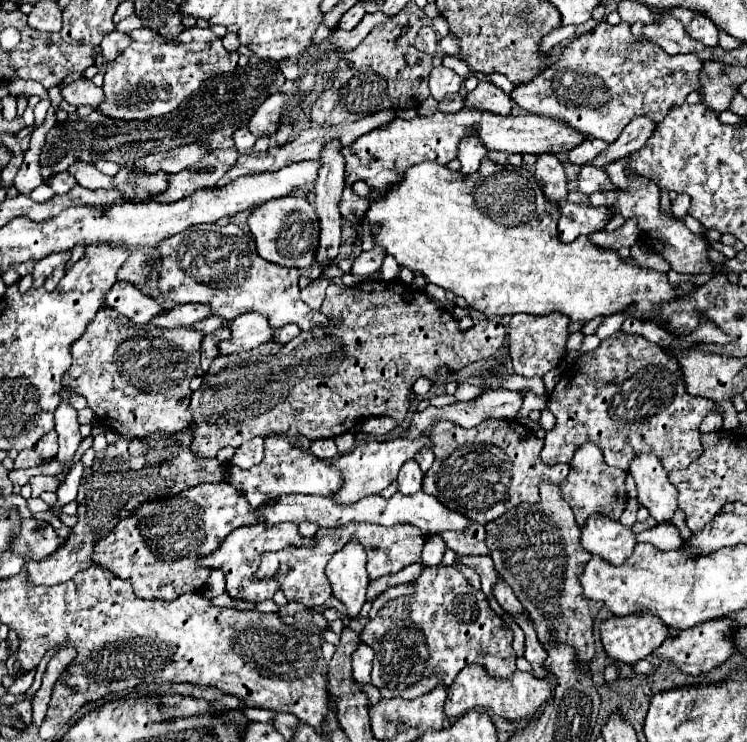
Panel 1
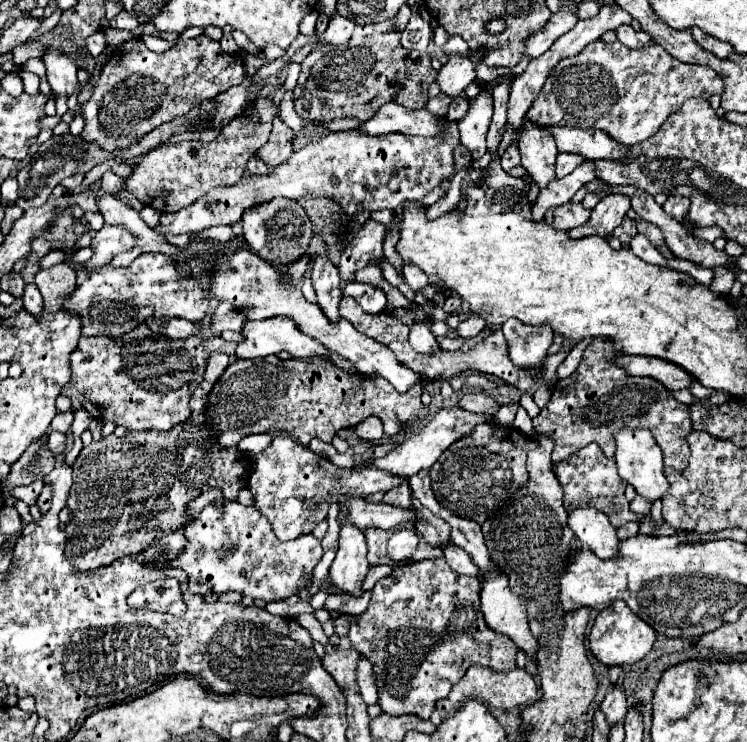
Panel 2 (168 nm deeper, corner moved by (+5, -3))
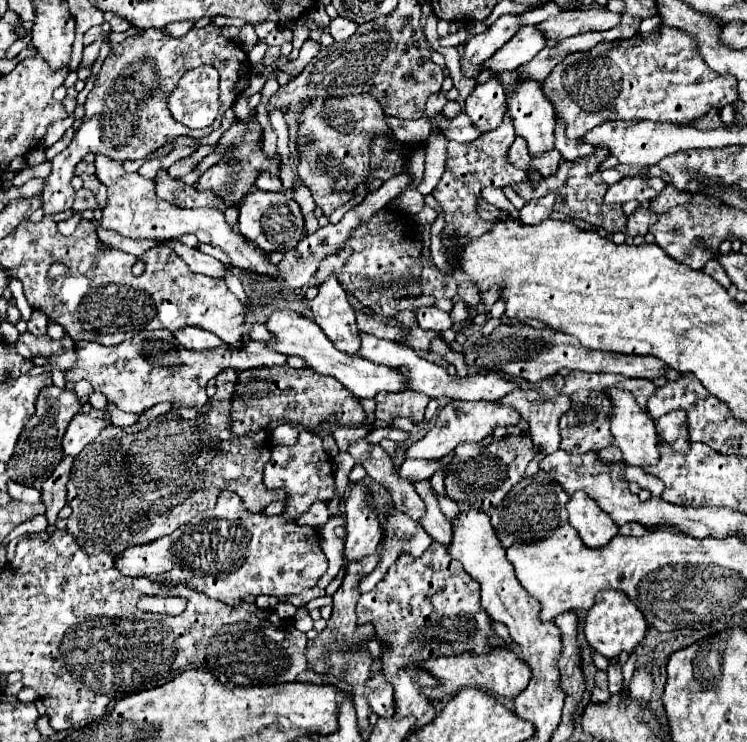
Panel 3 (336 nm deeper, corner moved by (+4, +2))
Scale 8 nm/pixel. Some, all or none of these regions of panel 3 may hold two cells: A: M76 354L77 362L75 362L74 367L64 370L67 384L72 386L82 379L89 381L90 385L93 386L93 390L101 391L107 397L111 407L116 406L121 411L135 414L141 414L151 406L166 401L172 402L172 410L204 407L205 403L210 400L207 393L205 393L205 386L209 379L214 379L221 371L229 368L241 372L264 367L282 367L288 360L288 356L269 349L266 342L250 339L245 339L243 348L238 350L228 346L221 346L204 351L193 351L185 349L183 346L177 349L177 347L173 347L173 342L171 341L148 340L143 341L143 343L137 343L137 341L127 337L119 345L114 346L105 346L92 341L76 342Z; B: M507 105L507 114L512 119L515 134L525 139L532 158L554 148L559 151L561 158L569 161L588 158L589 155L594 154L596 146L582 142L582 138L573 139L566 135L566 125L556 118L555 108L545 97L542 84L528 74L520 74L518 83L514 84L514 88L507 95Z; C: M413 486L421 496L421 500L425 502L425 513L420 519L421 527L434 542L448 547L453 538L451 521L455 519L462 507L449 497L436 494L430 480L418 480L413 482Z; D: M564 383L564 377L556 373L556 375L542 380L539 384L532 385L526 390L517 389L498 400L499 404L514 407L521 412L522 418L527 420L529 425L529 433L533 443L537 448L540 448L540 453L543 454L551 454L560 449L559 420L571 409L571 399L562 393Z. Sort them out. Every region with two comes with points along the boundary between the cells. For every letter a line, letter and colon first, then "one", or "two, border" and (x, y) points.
A: one
B: two, border (557, 119), (553, 129), (554, 147)
C: two, border (436, 494), (440, 510), (450, 522)
D: one

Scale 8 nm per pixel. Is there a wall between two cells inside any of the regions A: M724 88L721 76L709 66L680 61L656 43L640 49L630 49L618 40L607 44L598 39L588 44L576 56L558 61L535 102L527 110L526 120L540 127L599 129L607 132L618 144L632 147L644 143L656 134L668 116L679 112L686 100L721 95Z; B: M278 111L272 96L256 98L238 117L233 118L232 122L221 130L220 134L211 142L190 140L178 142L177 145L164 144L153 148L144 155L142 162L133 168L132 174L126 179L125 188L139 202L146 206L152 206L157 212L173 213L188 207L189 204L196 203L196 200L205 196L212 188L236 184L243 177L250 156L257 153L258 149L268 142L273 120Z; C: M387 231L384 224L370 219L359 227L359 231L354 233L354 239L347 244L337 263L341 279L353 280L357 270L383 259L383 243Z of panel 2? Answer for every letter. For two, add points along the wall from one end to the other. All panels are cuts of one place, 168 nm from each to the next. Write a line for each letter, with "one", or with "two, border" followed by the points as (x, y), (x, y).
A: one
B: one
C: one

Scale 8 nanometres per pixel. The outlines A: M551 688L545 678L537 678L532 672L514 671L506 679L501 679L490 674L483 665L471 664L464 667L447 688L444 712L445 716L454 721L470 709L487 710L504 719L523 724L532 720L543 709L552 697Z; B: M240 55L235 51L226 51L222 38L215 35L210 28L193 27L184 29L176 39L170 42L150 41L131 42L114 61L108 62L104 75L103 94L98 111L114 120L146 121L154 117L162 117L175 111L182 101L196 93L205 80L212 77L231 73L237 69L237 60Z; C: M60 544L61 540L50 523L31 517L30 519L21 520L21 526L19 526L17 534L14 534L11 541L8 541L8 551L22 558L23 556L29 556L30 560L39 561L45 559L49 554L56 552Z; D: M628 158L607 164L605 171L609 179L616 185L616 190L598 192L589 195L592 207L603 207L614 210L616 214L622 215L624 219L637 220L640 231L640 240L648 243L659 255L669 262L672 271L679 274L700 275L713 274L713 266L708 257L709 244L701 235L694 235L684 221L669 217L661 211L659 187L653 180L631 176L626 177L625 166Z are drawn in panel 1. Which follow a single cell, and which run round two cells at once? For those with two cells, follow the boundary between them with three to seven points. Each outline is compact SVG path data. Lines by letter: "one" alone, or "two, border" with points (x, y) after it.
A: one
B: one
C: one
D: one

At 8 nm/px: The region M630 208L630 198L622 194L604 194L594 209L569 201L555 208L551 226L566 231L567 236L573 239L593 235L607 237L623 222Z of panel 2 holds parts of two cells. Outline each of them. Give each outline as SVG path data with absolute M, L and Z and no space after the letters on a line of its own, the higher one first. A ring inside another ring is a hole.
M610 194L603 195L602 200L591 209L588 223L577 226L573 230L567 230L568 237L573 239L585 238L586 236L607 237L626 217L631 208L631 200L626 195Z
M571 203L560 205L554 210L554 222L551 225L558 230L573 230L577 226L588 223L591 209L584 208L581 203Z

